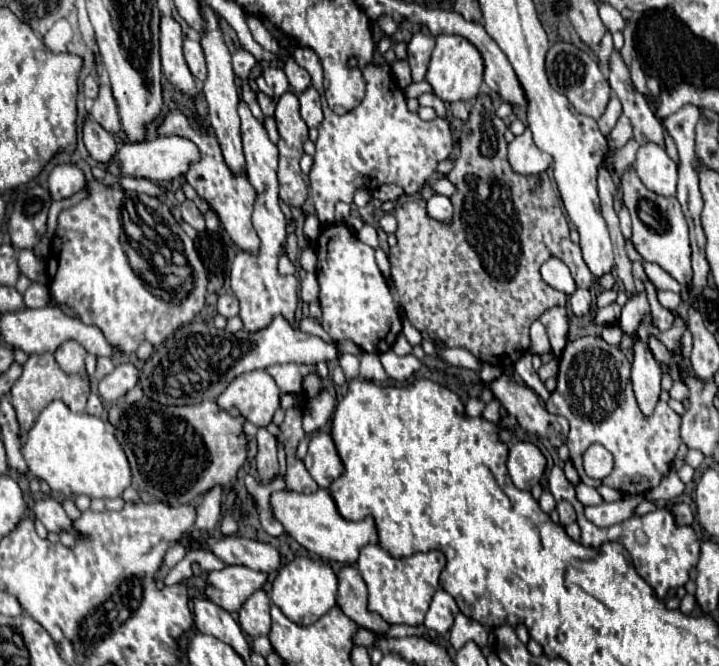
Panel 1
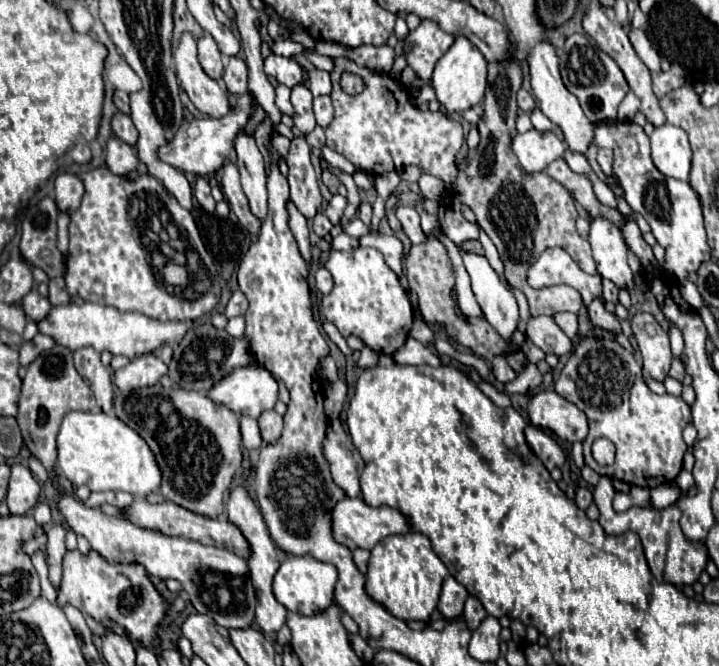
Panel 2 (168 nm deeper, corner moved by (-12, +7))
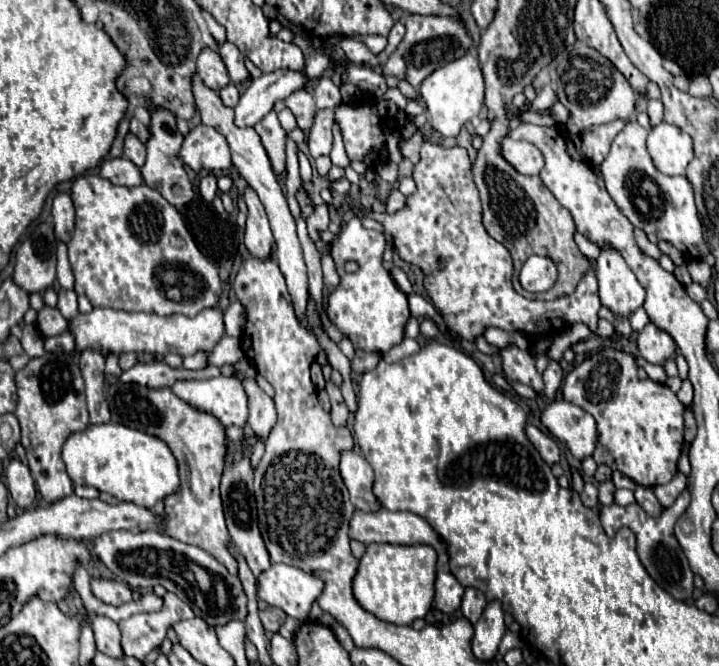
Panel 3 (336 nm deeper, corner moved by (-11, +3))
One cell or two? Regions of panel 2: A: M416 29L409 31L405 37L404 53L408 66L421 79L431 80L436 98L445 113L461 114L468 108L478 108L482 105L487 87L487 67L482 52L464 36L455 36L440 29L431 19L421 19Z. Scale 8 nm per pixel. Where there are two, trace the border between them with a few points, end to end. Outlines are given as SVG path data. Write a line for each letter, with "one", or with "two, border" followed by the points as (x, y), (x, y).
A: two, border (455, 36), (453, 42), (435, 63), (430, 75), (431, 79)

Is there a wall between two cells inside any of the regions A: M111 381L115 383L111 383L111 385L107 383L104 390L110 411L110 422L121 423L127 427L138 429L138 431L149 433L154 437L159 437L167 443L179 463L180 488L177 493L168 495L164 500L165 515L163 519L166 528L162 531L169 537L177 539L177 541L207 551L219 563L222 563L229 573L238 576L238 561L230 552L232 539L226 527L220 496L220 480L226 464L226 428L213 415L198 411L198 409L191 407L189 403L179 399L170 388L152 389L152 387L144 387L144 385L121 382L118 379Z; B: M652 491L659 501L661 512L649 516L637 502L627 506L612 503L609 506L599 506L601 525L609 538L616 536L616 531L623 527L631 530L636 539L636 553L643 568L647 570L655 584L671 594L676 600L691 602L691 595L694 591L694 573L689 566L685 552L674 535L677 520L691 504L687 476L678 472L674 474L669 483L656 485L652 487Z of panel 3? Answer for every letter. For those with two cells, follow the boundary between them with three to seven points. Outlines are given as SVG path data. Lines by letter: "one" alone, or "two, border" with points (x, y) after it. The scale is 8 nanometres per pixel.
A: one
B: two, border (686, 487), (669, 506), (661, 509)

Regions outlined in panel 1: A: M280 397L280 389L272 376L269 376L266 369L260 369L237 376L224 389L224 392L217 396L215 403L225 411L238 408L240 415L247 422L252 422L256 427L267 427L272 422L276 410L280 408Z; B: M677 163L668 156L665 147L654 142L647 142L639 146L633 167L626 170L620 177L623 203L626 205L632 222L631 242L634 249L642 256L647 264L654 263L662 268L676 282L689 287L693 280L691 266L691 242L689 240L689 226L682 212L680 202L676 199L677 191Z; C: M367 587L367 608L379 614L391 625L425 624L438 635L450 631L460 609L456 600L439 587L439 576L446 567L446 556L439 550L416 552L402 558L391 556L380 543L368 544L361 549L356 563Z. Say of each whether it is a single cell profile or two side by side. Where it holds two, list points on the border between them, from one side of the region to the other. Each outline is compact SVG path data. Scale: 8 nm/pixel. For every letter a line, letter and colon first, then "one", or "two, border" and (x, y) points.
A: one
B: two, border (633, 166), (639, 179), (649, 189), (661, 195), (675, 195)
C: two, border (438, 586), (424, 614), (424, 622)

